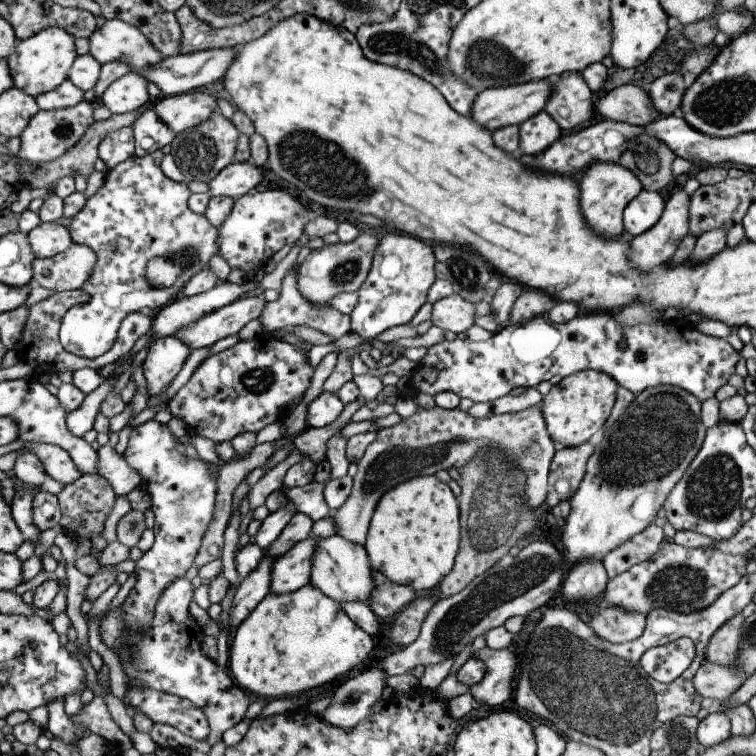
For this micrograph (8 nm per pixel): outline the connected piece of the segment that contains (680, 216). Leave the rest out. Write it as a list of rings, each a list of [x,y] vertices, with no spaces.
[[[675,188],[665,201],[661,216],[655,224],[630,240],[628,259],[639,271],[651,271],[661,263],[667,263],[688,232],[688,208],[690,198],[681,188]]]

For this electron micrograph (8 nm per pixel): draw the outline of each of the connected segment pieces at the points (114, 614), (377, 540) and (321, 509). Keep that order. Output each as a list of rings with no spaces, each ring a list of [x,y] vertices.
[[[181,577],[175,579],[161,592],[154,606],[154,613],[148,630],[143,633],[134,633],[134,640],[129,642],[129,644],[127,644],[127,640],[124,638],[125,635],[128,635],[128,626],[127,621],[124,620],[124,614],[120,612],[120,604],[113,609],[109,608],[107,614],[101,619],[99,629],[100,641],[118,657],[124,675],[128,680],[126,682],[127,687],[137,685],[138,687],[149,687],[157,692],[175,695],[182,699],[187,699],[194,707],[199,707],[203,711],[209,730],[208,736],[200,741],[182,735],[177,728],[173,728],[169,724],[161,724],[161,722],[154,722],[152,724],[149,735],[156,746],[180,752],[182,755],[186,755],[189,750],[196,750],[197,752],[207,754],[211,746],[222,740],[223,732],[235,726],[244,717],[243,714],[245,714],[245,710],[247,710],[247,706],[251,702],[251,698],[245,696],[245,691],[234,683],[228,672],[214,665],[214,662],[201,652],[201,628],[187,611],[187,604],[189,604],[190,600],[192,600],[191,584],[186,578]]]
[[[433,475],[416,476],[384,492],[369,519],[362,547],[371,564],[391,582],[417,590],[432,590],[450,570],[460,543],[459,509],[451,490]]]
[[[311,482],[302,487],[283,486],[280,488],[284,496],[295,505],[296,512],[305,513],[313,523],[330,514],[331,509],[325,504],[322,495],[323,483]]]

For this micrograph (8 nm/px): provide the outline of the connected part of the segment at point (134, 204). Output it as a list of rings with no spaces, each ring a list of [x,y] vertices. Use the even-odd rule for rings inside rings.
[[[156,150],[151,154],[138,157],[134,154],[126,158],[123,162],[116,164],[112,169],[109,169],[104,176],[104,180],[96,190],[96,192],[85,201],[83,208],[77,211],[68,222],[64,222],[69,236],[73,243],[78,245],[85,245],[89,247],[96,254],[96,261],[89,278],[82,284],[82,288],[88,294],[88,300],[84,303],[73,305],[65,314],[61,317],[60,327],[58,330],[58,339],[63,347],[63,350],[70,352],[71,354],[83,357],[86,359],[94,359],[104,352],[107,352],[113,341],[116,339],[116,332],[121,320],[124,316],[132,313],[133,311],[143,310],[143,308],[149,308],[149,310],[157,310],[161,306],[169,305],[177,298],[181,298],[180,288],[189,280],[190,276],[193,276],[196,272],[206,268],[207,261],[213,254],[216,254],[217,245],[217,229],[204,217],[204,214],[194,213],[189,210],[187,206],[187,199],[191,194],[187,187],[185,180],[181,182],[172,181],[165,177],[161,169],[159,169],[159,162],[161,162],[163,154],[160,150]]]

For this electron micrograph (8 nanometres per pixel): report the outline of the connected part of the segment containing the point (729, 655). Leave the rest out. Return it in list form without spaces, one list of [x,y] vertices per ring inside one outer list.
[[[737,613],[717,628],[709,637],[706,651],[704,652],[705,660],[719,663],[723,666],[734,665],[743,622],[744,617],[741,613]]]

